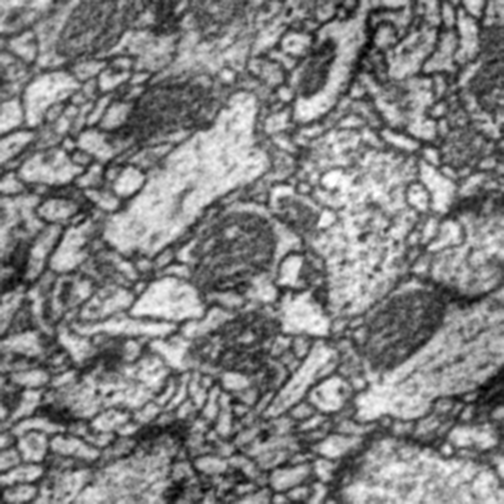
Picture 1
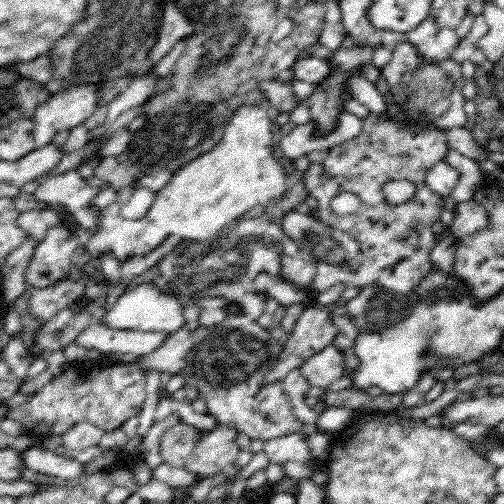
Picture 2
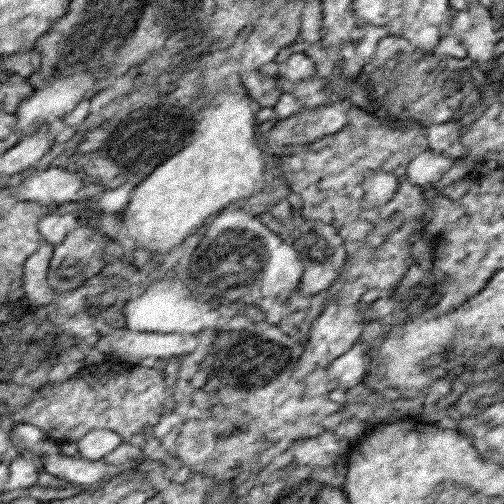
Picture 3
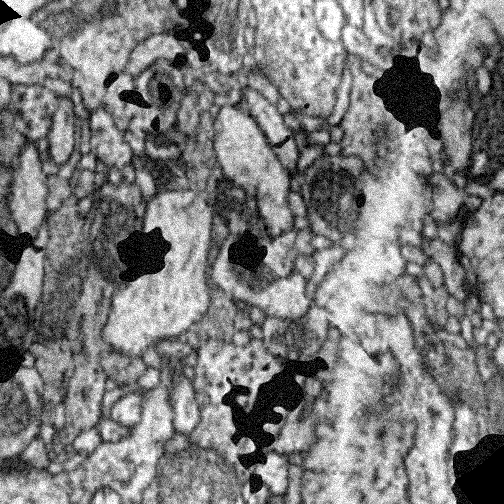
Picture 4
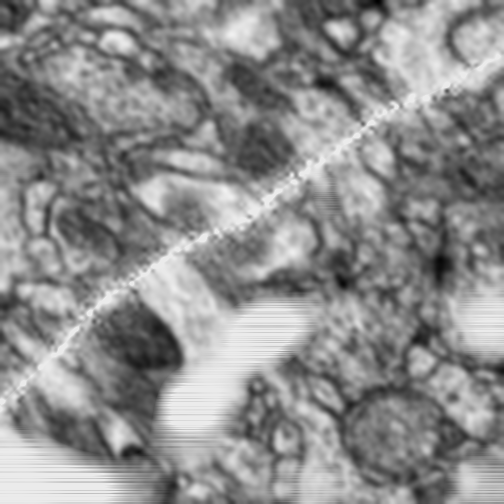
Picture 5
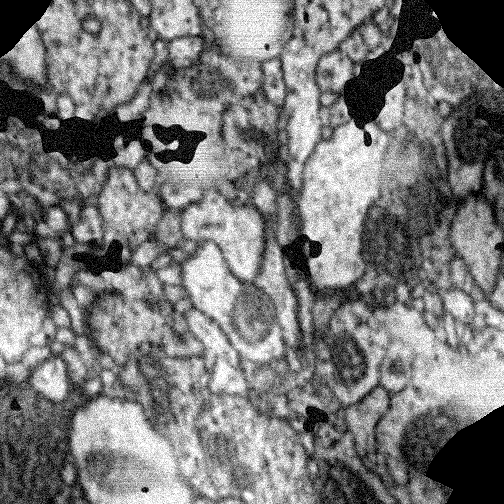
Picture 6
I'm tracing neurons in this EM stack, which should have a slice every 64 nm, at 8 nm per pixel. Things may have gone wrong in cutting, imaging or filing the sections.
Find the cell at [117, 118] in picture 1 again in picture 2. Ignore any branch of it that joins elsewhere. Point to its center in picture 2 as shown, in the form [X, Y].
[118, 142]

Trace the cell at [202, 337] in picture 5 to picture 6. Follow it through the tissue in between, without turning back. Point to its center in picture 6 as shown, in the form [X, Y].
[341, 182]

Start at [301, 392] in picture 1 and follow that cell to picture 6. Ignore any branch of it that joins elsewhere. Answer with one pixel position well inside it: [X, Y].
[130, 216]

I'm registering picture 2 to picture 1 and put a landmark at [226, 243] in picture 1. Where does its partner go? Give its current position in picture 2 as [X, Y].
[201, 258]

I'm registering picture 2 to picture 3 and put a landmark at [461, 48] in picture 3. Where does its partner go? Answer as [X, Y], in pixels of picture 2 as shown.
[479, 53]

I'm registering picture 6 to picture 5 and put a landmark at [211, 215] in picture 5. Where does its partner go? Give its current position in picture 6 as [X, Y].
[236, 299]

